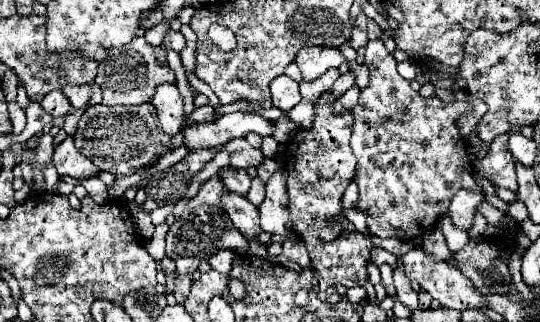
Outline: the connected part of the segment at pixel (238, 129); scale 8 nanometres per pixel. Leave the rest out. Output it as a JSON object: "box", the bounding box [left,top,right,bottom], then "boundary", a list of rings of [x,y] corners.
{"box":[183,113,275,151],"boundary":[[[229,113],[213,123],[197,123],[185,127],[183,145],[189,151],[209,149],[209,147],[219,149],[233,137],[245,137],[251,131],[265,137],[273,135],[275,127],[269,119],[255,113]]]}

